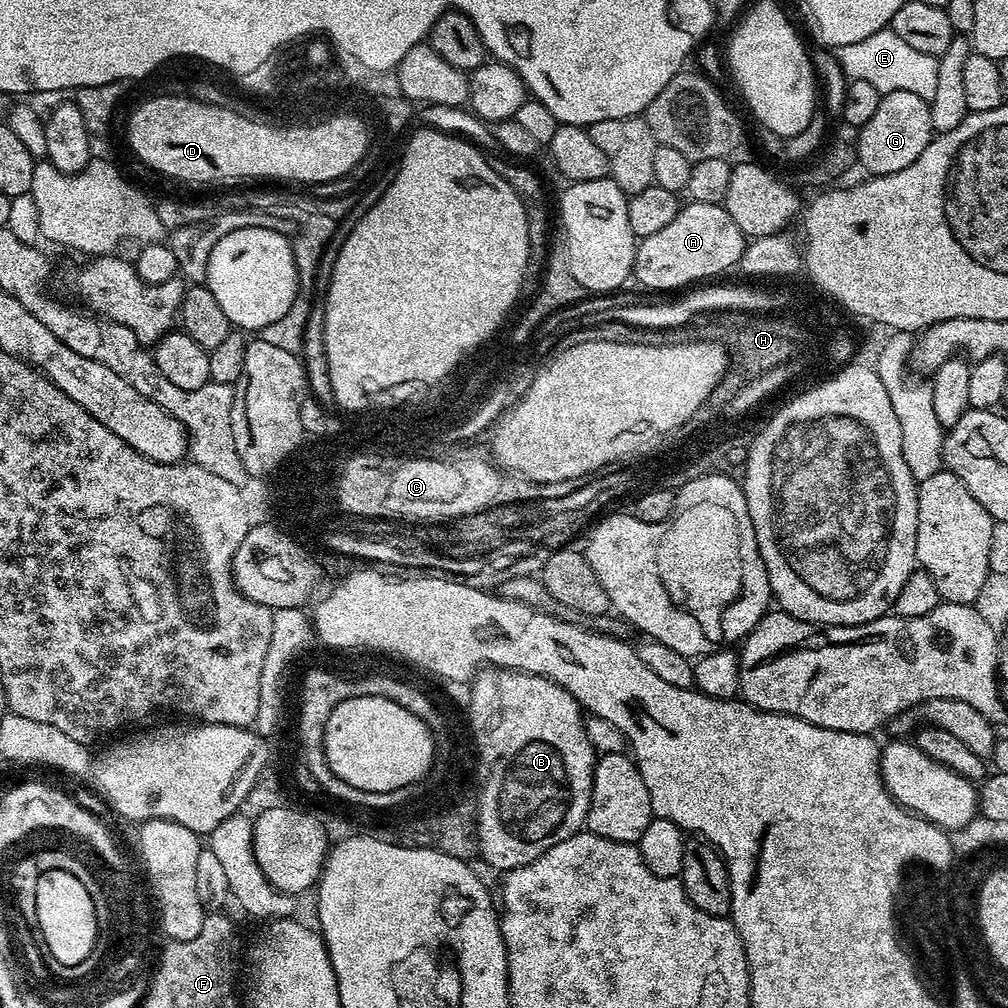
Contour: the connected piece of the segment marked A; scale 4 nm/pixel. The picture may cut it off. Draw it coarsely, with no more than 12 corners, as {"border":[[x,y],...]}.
{"border":[[688,202],[637,243],[634,280],[671,293],[723,277],[744,232],[723,204]]}

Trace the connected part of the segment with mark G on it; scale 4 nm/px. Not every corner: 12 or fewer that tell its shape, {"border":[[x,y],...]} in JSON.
{"border":[[894,90],[859,130],[872,176],[906,170],[932,141],[928,101]]}

